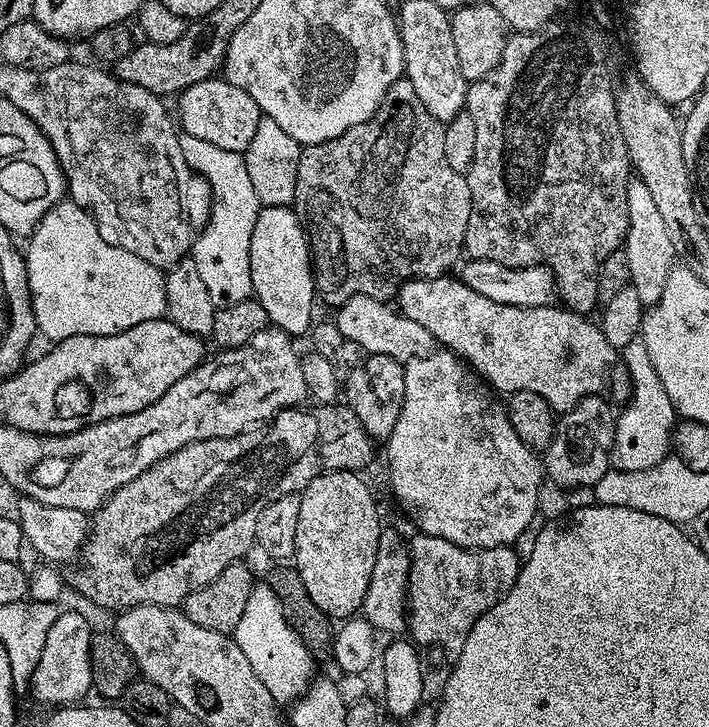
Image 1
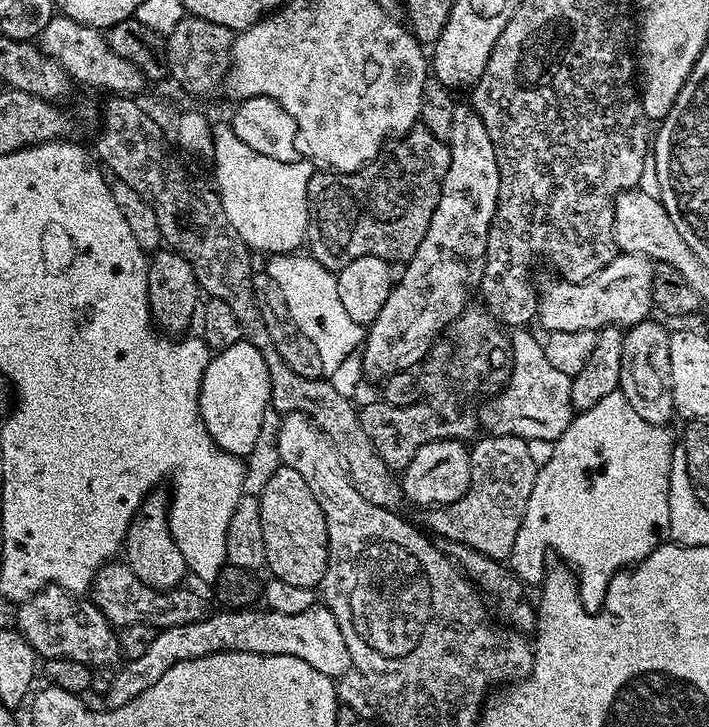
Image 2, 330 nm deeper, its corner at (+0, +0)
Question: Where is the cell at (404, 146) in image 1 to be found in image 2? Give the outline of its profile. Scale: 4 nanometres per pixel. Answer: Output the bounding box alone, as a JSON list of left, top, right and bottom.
[307,126,449,274]

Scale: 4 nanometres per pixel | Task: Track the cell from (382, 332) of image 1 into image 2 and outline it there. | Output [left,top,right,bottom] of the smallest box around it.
[479,327,574,442]

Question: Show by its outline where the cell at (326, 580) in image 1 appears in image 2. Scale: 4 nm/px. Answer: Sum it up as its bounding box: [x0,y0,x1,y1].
[258,467,328,589]

